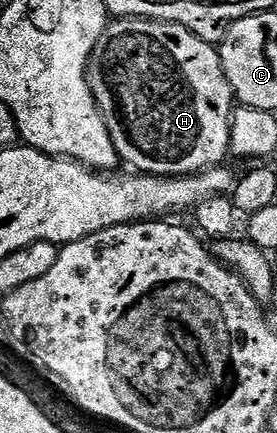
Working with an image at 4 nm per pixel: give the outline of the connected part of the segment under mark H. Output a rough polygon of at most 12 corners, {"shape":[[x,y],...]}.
{"shape":[[107,25],[86,78],[127,167],[218,168],[236,99],[218,50]]}

